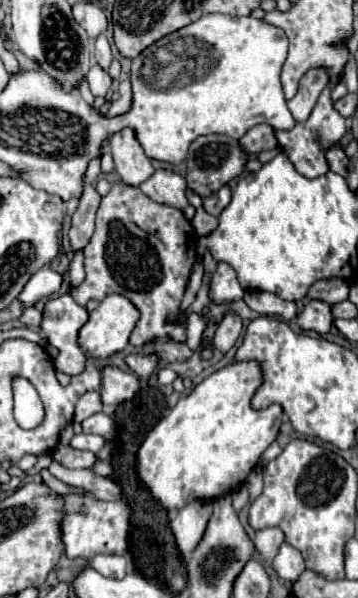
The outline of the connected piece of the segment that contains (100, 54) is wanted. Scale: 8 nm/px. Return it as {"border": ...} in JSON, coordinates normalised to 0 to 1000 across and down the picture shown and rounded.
{"border":[[[293,59],[271,62],[265,65],[265,102],[282,109],[282,115],[304,115],[310,102],[316,102],[316,92],[310,92],[310,82],[304,82],[304,72],[293,65]]]}

